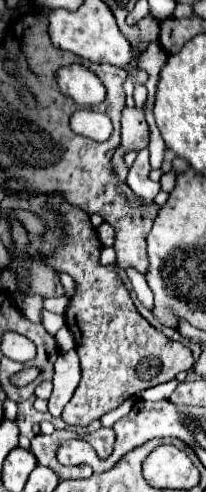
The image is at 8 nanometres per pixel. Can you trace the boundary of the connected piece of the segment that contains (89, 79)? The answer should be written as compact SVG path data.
M79 64L63 66L57 74L57 82L63 94L71 96L81 106L95 106L105 98L105 88L99 84L99 78Z

